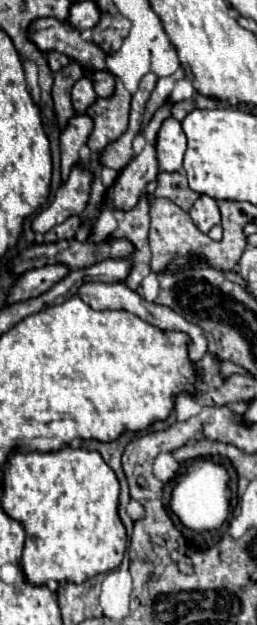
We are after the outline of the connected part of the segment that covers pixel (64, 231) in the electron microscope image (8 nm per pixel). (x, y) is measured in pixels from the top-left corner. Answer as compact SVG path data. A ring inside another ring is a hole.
M75 215L75 217L69 217L67 221L63 221L61 225L57 225L55 227L55 235L57 235L57 239L73 239L79 227L81 227L81 221Z

